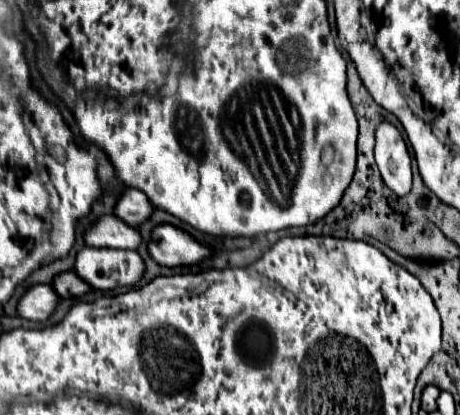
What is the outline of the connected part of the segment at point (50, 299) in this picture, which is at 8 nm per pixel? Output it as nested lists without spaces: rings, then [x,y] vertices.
[[[33,285],[19,299],[17,313],[31,321],[45,321],[53,313],[57,301],[59,301],[59,297],[51,285]]]

